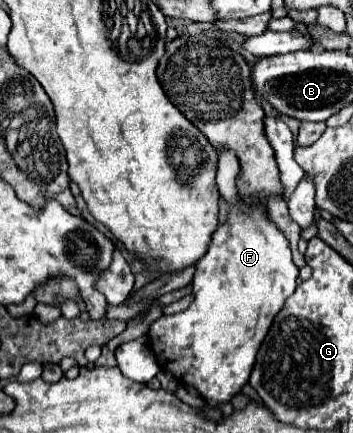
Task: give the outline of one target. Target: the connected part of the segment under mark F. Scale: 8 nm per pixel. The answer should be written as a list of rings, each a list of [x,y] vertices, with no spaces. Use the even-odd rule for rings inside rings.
[[[242,200],[240,206],[232,208],[230,204],[230,216],[226,224],[214,232],[206,256],[196,264],[196,274],[192,280],[194,300],[186,310],[174,316],[162,316],[150,326],[148,338],[160,368],[174,374],[182,384],[196,388],[208,406],[230,402],[232,396],[240,394],[248,382],[258,348],[274,322],[274,316],[282,310],[286,298],[294,292],[296,278],[298,268],[292,262],[290,244],[284,234],[268,220],[266,206],[248,206]]]

